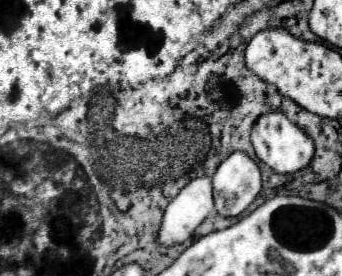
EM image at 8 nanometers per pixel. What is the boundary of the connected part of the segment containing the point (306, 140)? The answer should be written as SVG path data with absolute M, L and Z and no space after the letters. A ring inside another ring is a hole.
M268 113L256 121L252 129L252 145L254 145L256 157L262 163L266 163L274 173L280 173L280 175L296 173L308 167L314 157L314 143L310 141L310 137L300 127L290 123L282 113Z

